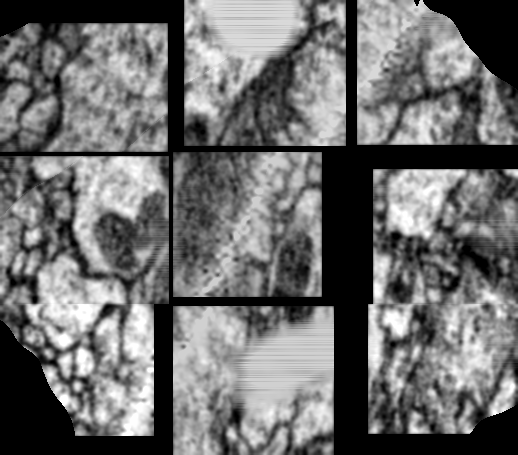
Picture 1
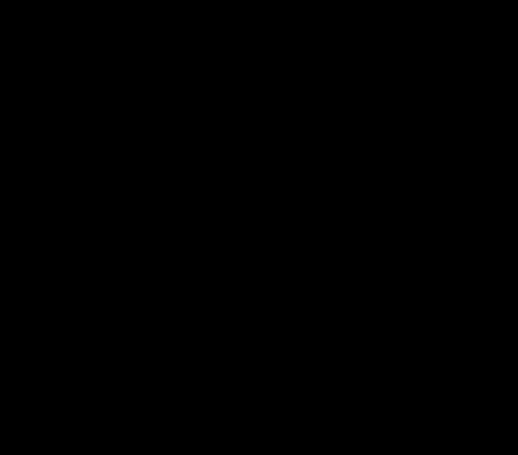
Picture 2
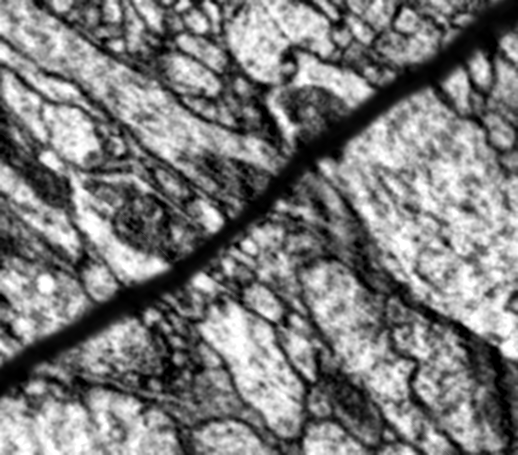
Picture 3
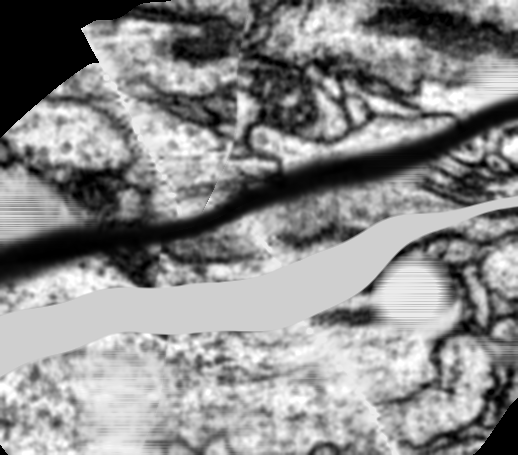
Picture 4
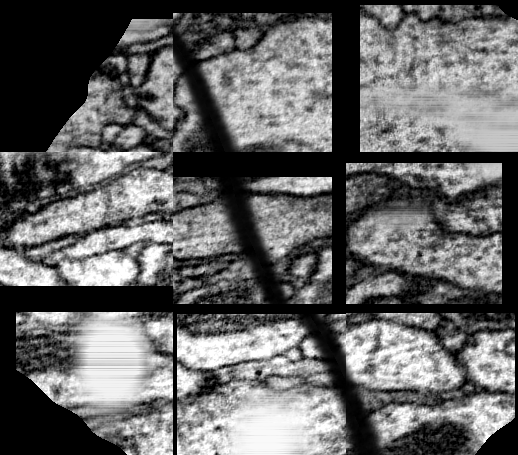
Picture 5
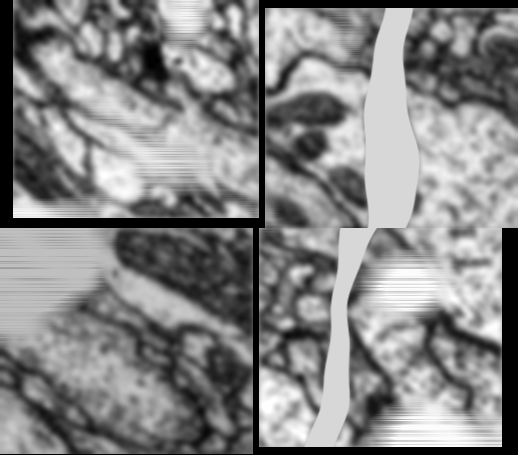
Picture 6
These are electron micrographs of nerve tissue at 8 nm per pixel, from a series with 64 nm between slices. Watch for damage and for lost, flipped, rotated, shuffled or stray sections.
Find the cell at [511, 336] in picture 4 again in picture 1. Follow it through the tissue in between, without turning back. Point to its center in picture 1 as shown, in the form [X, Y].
[85, 358]

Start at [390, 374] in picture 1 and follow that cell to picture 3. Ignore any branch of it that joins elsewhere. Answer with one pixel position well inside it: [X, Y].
[100, 283]

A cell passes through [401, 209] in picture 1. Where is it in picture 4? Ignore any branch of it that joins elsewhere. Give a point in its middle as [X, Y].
[192, 156]

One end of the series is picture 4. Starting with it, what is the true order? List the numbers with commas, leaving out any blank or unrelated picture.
4, 5, 6, 3, 1

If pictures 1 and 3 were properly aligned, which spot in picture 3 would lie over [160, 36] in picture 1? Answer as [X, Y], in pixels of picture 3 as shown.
[479, 246]

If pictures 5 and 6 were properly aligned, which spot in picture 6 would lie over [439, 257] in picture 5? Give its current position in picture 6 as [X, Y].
[403, 365]

